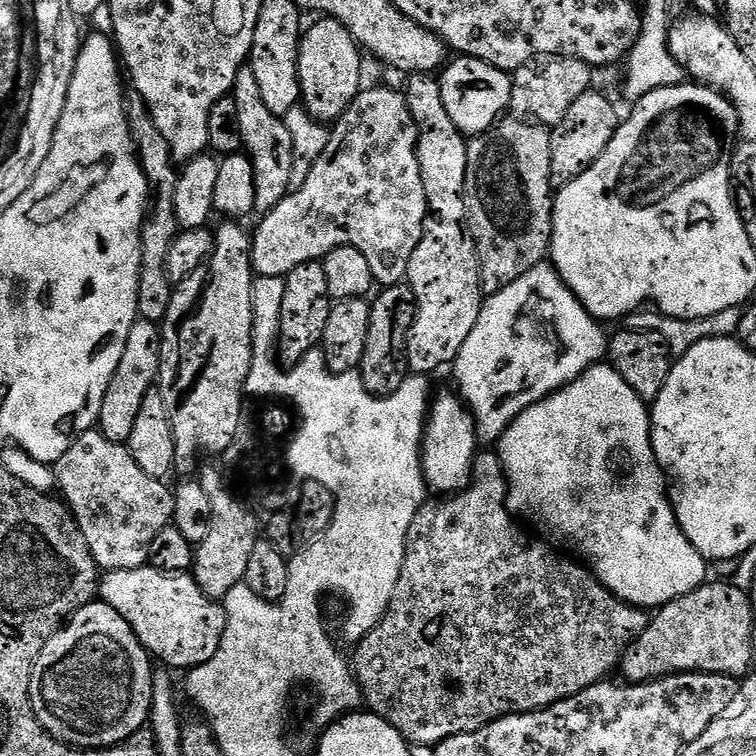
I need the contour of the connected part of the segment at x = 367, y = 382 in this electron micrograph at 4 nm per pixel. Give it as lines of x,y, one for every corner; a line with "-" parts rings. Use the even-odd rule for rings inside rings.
407,283
389,284
381,287
375,293
376,300
371,301
370,331
366,336
366,354
362,354
362,362
358,369
358,378
364,383
364,389
372,396
389,396
402,386
404,379
410,375
408,371
408,359
406,358
406,346
408,335
416,321
416,299
414,290

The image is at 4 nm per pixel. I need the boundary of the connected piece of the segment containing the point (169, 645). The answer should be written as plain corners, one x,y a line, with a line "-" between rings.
147,566
104,572
98,584
98,596
126,618
145,650
157,661
169,664
164,665
169,669
191,670
218,654
226,630
224,605
204,594
188,572
159,572

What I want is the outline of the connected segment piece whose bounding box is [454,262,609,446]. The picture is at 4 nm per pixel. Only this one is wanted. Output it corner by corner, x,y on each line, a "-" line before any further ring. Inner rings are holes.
548,262
534,266
534,270
526,270
522,278
491,293
481,303
478,322
474,322
470,338
462,342
462,350
458,350
454,365
456,384
460,387
458,395
475,421
477,437
488,443
485,445
495,445
527,408
542,402
559,388
573,384
586,369
601,363
608,351
609,337
604,336
600,328
603,328
601,321
592,319
582,302
578,302
576,295
565,286

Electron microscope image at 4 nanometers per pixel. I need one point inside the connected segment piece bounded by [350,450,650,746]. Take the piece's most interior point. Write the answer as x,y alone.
485,622

